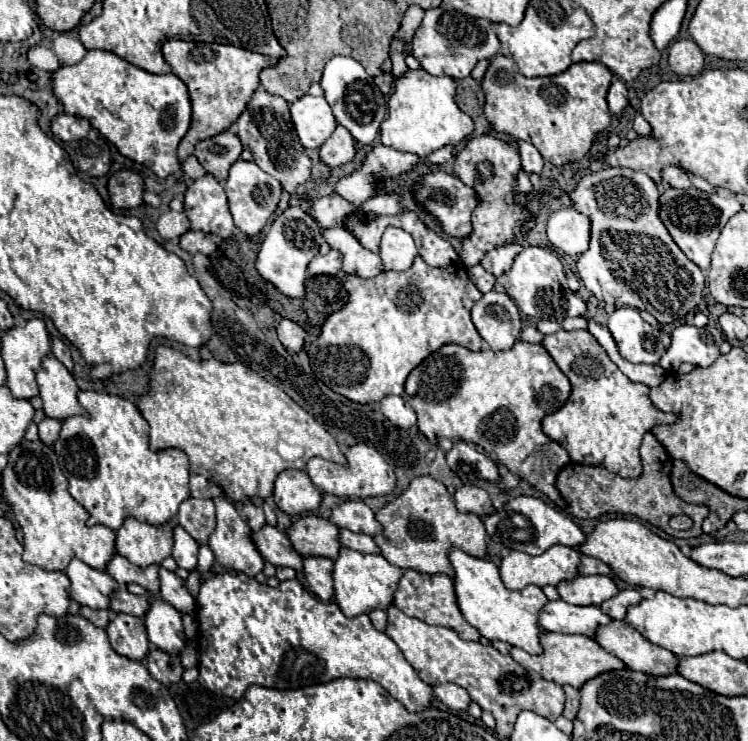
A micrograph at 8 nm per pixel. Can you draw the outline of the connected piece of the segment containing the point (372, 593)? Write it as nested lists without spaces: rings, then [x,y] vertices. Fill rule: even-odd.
[[[341,548],[341,554],[335,560],[335,570],[333,570],[333,580],[335,580],[335,598],[333,600],[341,606],[347,618],[369,614],[375,608],[387,610],[393,602],[401,576],[403,576],[403,570],[389,564],[383,556],[365,554],[365,552],[357,552],[351,548]]]

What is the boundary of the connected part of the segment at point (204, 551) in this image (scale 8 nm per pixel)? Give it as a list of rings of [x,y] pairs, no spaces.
[[[201,546],[201,548],[199,548],[199,566],[197,566],[197,570],[199,570],[201,574],[205,574],[205,572],[211,570],[213,562],[215,562],[213,552],[211,552],[207,546]]]

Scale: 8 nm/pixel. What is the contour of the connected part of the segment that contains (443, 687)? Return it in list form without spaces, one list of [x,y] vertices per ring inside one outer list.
[[[439,684],[439,686],[435,686],[435,696],[447,708],[451,708],[455,712],[465,712],[471,704],[471,698],[469,698],[467,690],[457,686],[457,684]]]

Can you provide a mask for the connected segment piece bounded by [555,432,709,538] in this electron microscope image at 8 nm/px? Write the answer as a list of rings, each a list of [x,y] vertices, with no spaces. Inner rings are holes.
[[[647,432],[643,436],[641,460],[643,460],[643,474],[637,480],[625,480],[625,478],[605,470],[603,466],[585,466],[585,464],[569,462],[559,472],[555,486],[561,494],[561,498],[565,500],[569,512],[577,518],[591,518],[593,520],[593,518],[599,518],[599,516],[605,516],[605,514],[631,514],[631,516],[637,516],[643,522],[649,522],[651,526],[665,530],[671,536],[679,536],[679,538],[701,536],[703,534],[701,522],[705,520],[709,510],[703,508],[703,506],[687,504],[679,496],[675,496],[671,482],[669,482],[673,460],[651,432]],[[677,514],[687,514],[693,520],[693,526],[685,532],[671,530],[669,518],[677,516]]]

